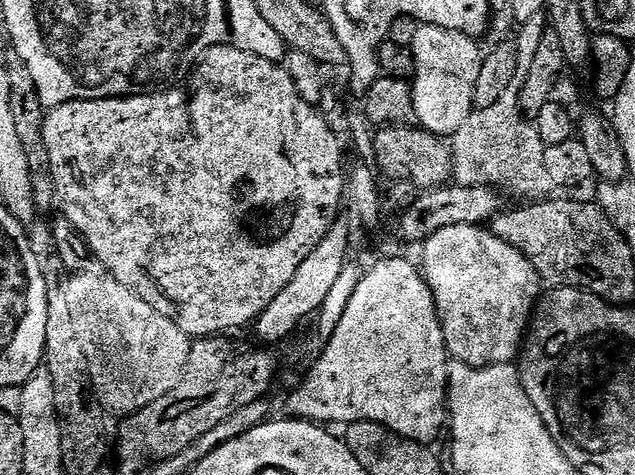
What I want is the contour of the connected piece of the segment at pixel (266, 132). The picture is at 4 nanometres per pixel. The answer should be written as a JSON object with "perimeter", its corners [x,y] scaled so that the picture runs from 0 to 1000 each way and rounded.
{"perimeter":[[[348,95],[345,99],[331,99],[320,109],[318,122],[307,135],[301,152],[302,168],[296,175],[296,200],[290,192],[265,192],[271,187],[252,187],[247,200],[233,200],[239,196],[202,196],[194,204],[146,204],[143,208],[118,208],[109,217],[99,217],[90,225],[80,227],[69,244],[69,286],[72,288],[72,322],[79,322],[79,356],[82,358],[82,389],[85,396],[87,417],[94,419],[94,436],[101,442],[101,453],[126,484],[129,501],[139,509],[139,520],[165,554],[167,560],[183,560],[191,571],[187,577],[197,589],[208,592],[214,579],[214,562],[277,644],[274,669],[277,682],[287,691],[298,709],[340,709],[348,701],[359,701],[364,688],[384,688],[408,672],[411,659],[425,642],[431,625],[455,596],[469,566],[469,558],[479,547],[480,537],[507,507],[510,493],[518,486],[524,474],[529,453],[535,444],[535,417],[540,421],[545,411],[545,339],[542,326],[535,320],[535,301],[529,295],[529,284],[523,278],[523,267],[515,259],[512,244],[493,219],[483,217],[482,211],[469,196],[457,154],[441,133],[427,133],[413,120],[406,120],[392,107],[383,107],[373,99]]]}

